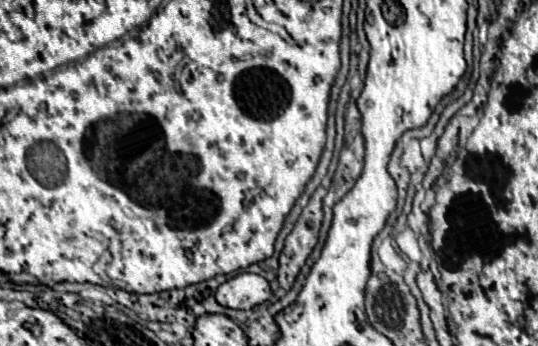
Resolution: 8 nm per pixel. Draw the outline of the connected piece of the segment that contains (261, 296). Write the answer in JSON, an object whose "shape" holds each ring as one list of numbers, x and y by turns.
{"shape":[[238,274,230,280,226,280,218,290,216,290,216,300,218,304,226,308,240,308,240,310,250,310,256,304,266,302,272,296,268,282,258,276,258,274]]}

